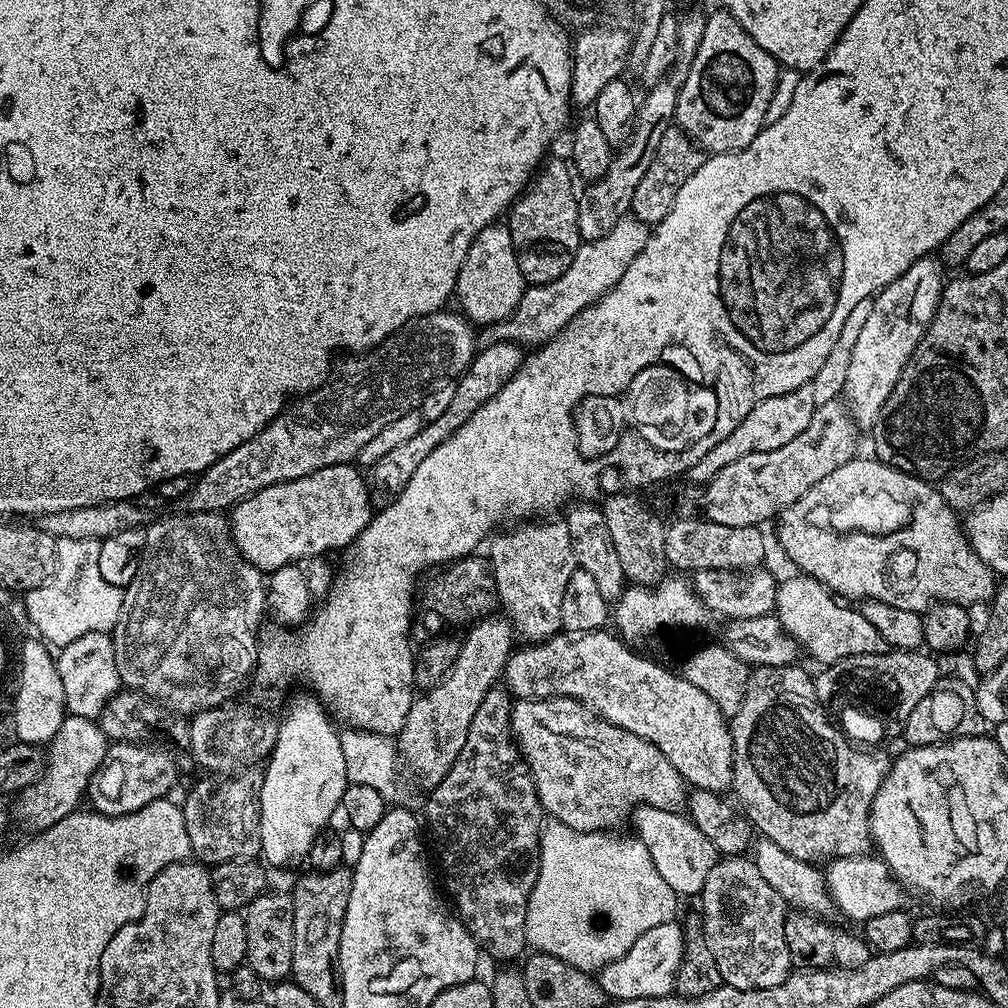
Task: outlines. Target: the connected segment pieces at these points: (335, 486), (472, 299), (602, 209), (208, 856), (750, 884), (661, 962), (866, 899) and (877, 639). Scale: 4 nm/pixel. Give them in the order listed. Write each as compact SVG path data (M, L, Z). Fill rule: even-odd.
M352 462L335 464L322 470L314 470L314 474L297 480L266 486L266 490L258 490L254 495L235 504L230 510L232 541L258 571L271 574L282 566L301 562L307 556L320 556L331 548L347 549L355 541L356 535L370 523L373 515L368 485L361 469Z
M488 225L479 232L478 238L467 251L466 261L456 279L455 299L459 309L471 323L485 326L503 322L515 312L528 284L518 266L513 238L507 225Z
M692 8L689 12L679 13L677 19L678 46L677 58L672 69L663 80L657 80L639 101L636 110L636 121L632 127L632 137L623 148L613 155L610 170L600 180L591 181L588 188L578 196L578 234L581 241L602 239L613 230L618 220L627 217L632 211L631 199L634 198L635 187L645 177L650 160L658 150L658 144L666 128L673 123L676 114L676 99L681 86L686 82L686 74L694 62L694 54L698 54L698 42L702 42L702 33L706 30L707 15Z
M208 774L205 780L200 780L188 792L188 797L182 800L184 810L184 821L186 822L186 834L190 834L190 846L192 847L192 856L197 861L203 862L208 866L225 864L231 860L251 860L261 855L260 851L260 798L258 788L255 783L251 784L248 780L239 780L236 776L224 776L225 774Z
M740 854L720 858L706 875L698 901L704 907L704 941L710 946L720 979L727 987L766 990L778 986L793 971L784 933L784 899L758 874L758 866L751 859Z
M677 921L654 926L654 930L646 930L646 934L642 934L642 938L638 938L638 942L634 942L634 946L622 954L622 958L599 969L601 989L612 1000L667 996L676 987L677 970L683 953L684 931Z
M875 855L837 856L828 866L828 872L823 873L824 883L828 885L828 895L832 897L833 905L839 911L841 908L850 919L863 922L878 918L878 914L899 912L905 907L905 889L901 888L888 865Z
M795 575L789 580L779 581L774 615L783 626L784 632L792 637L803 651L805 648L820 666L827 666L851 656L869 656L889 651L890 645L884 641L882 634L878 634L878 629L859 610L830 594L813 576Z

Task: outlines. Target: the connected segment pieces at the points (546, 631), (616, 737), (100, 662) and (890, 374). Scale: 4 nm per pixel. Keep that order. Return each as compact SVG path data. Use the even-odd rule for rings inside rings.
M540 518L535 522L520 522L509 532L500 530L487 545L487 559L496 579L496 591L508 603L506 609L519 639L524 642L548 640L561 631L562 598L577 564L571 545L567 519ZM560 519L560 520L556 520ZM536 523L536 524L532 524Z
M552 696L549 700L516 700L512 706L512 734L518 741L521 757L528 763L528 773L532 776L532 784L536 788L536 795L540 797L541 809L547 815L549 812L549 817L552 820L562 822L574 830L598 832L611 829L613 827L611 825L612 820L622 819L628 811L628 815L633 811L634 806L641 804L649 804L655 808L674 812L685 803L686 791L684 792L684 788L686 789L686 782L680 777L678 770L674 770L674 766L670 766L666 754L662 754L662 750L658 750L658 746L638 738L638 734L630 734L624 728L614 726L609 720L604 720L601 716L596 715L591 708L587 708L586 705L581 704L578 700L571 700L565 696Z
M107 632L82 634L82 638L74 638L74 642L59 649L56 669L58 678L62 678L64 707L73 716L96 720L108 705L110 698L116 696L122 688L118 662L114 662L112 637Z
M931 255L923 256L921 260L915 260L914 263L894 282L890 282L881 292L876 293L872 300L872 309L862 325L862 331L858 333L858 342L854 342L854 354L850 357L850 366L846 373L846 386L842 393L842 399L848 409L852 419L857 425L871 425L878 418L882 406L886 406L886 398L894 390L902 370L908 365L908 360L914 354L918 342L924 336L928 323L934 318L936 307L940 301L940 291L944 289L946 283L945 269L942 267L939 259Z

